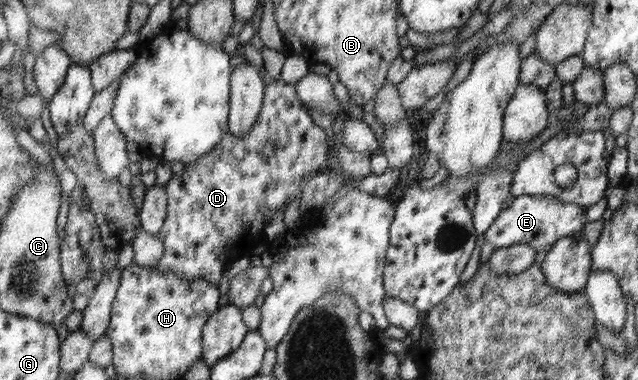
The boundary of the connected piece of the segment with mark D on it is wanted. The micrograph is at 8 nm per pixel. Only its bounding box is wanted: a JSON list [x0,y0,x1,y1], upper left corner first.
[154,79,332,282]

